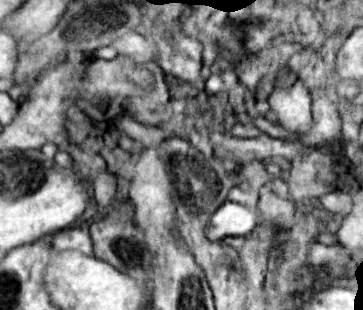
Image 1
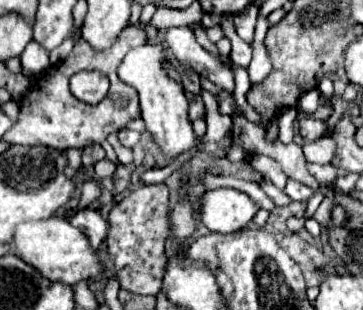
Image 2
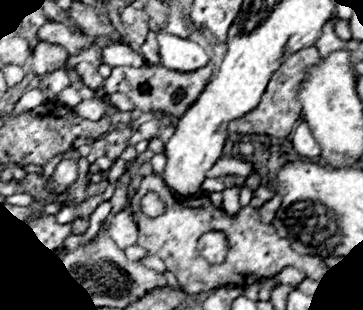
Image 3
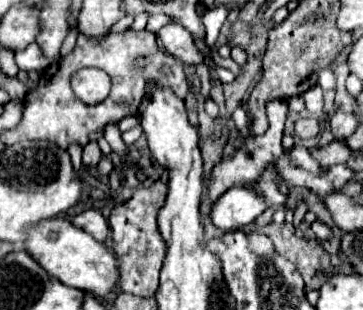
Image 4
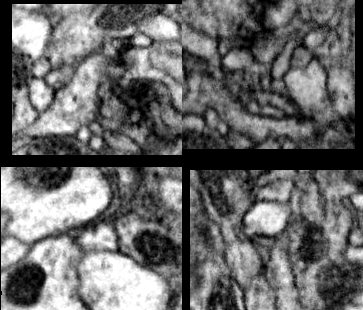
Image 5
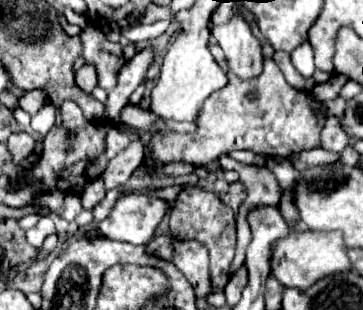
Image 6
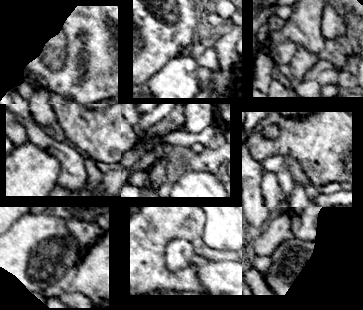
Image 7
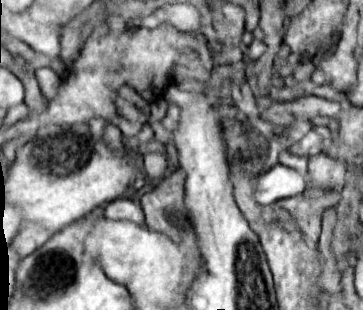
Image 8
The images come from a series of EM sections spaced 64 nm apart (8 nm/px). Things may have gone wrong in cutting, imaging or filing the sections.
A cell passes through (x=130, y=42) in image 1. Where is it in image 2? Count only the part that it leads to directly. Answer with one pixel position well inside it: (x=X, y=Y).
(x=181, y=40)

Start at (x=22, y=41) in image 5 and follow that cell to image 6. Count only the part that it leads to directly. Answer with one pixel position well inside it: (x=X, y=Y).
(x=302, y=59)

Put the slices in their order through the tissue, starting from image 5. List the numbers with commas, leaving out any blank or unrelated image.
5, 1, 8, 3, 4, 2, 7, 6

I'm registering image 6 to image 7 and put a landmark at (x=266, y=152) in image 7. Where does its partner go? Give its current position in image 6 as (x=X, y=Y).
(x=87, y=100)

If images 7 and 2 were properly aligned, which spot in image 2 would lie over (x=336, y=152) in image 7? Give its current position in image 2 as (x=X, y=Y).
(x=302, y=39)

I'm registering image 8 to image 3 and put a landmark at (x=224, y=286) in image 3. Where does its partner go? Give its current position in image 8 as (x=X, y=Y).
(x=78, y=51)

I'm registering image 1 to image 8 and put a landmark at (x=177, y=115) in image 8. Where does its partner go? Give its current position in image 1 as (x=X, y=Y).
(x=129, y=146)

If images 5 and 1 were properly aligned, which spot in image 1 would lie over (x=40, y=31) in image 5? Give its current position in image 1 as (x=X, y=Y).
(x=4, y=45)

